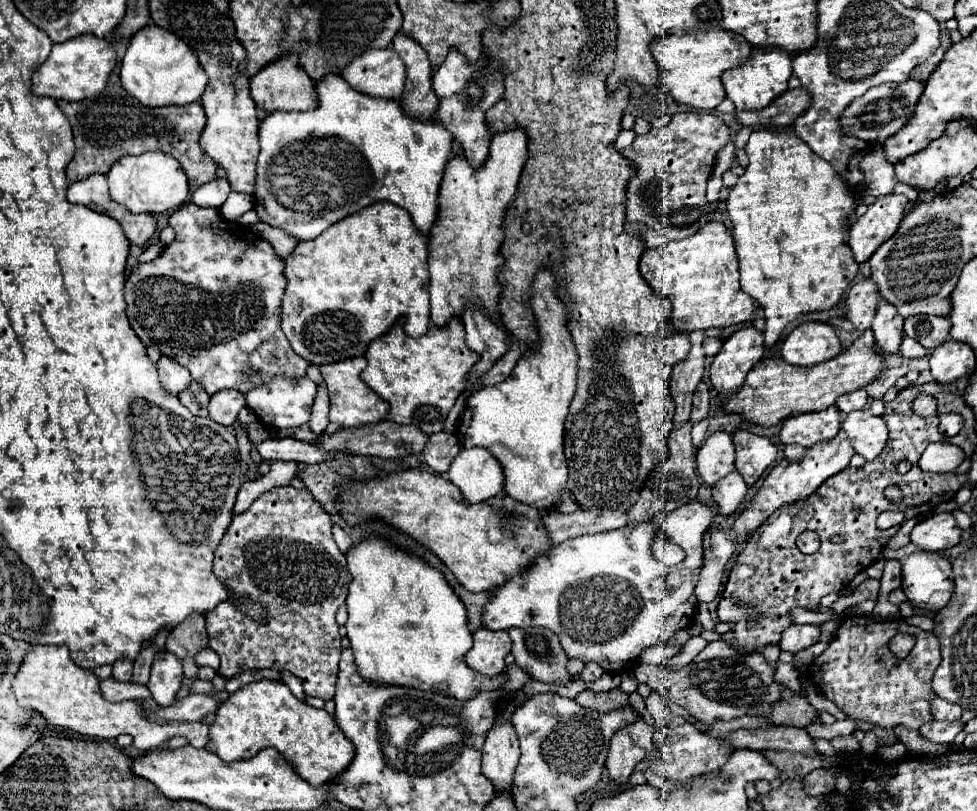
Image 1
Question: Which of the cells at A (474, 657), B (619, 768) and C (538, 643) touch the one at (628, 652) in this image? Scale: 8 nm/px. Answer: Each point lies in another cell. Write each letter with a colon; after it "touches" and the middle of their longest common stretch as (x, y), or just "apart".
A: touches (496, 630)
B: apart
C: touches (549, 630)

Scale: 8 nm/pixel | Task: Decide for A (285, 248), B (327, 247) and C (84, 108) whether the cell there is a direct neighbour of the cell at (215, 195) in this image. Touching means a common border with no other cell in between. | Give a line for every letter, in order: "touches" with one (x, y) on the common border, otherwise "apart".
A: apart
B: apart
C: touches (203, 184)

